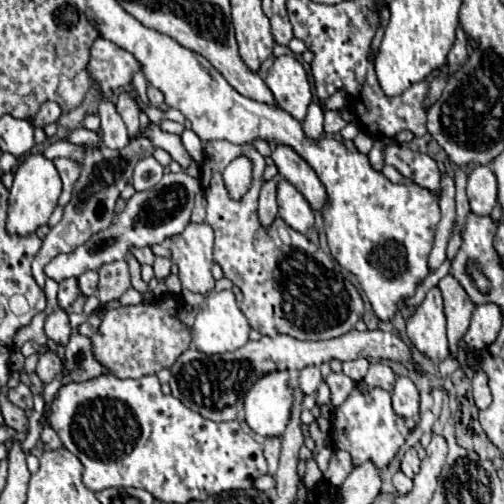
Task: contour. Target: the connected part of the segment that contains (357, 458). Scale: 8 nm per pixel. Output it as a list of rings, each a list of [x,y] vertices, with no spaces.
[[[354,388],[346,402],[334,410],[332,426],[338,438],[336,446],[348,450],[356,466],[366,460],[372,460],[376,468],[384,468],[396,456],[396,452],[400,450],[408,436],[406,420],[402,420],[402,416],[394,412],[390,404],[390,394],[382,388],[374,388],[368,394],[362,394],[358,388]]]

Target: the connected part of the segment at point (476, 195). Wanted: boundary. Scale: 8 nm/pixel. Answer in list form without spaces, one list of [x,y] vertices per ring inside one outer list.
[[[474,166],[468,176],[466,194],[470,208],[478,216],[488,216],[496,206],[496,176],[490,166]]]

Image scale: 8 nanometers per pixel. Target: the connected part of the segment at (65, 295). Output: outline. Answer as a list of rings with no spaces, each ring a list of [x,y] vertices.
[[[76,278],[60,282],[60,290],[58,290],[60,308],[68,308],[78,296],[80,296],[80,288],[78,288],[78,280]]]

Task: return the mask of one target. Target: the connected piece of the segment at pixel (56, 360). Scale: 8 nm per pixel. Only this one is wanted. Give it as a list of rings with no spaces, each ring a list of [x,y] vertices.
[[[46,350],[46,352],[40,352],[40,360],[38,360],[38,366],[36,366],[36,374],[42,378],[44,384],[52,382],[54,376],[62,370],[62,362],[60,362],[60,356],[52,350]]]

